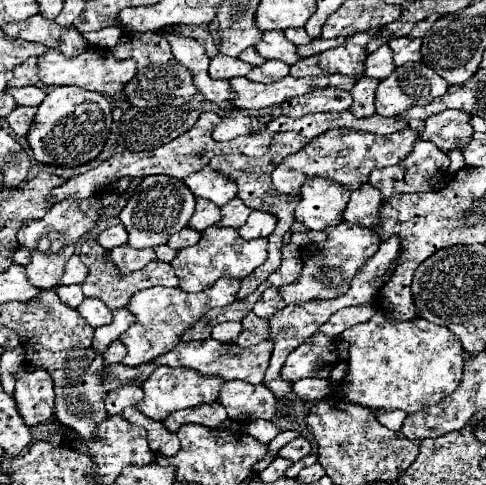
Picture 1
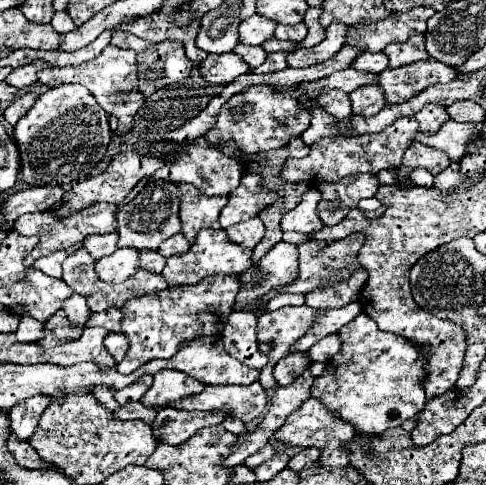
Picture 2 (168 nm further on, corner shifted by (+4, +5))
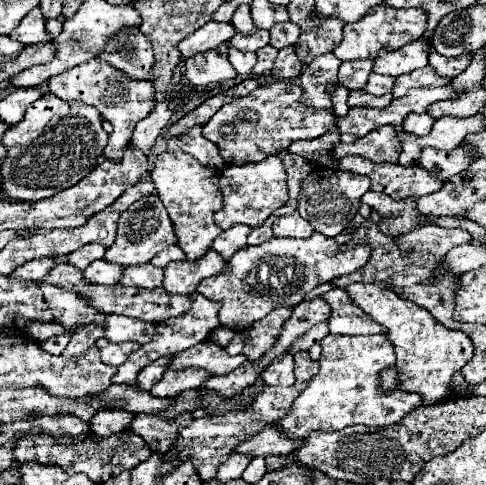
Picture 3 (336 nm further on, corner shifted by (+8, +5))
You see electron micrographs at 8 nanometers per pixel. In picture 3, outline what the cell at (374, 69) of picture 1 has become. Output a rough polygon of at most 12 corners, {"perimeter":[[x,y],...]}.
{"perimeter":[[370,58],[342,62],[338,82],[362,90],[372,72]]}

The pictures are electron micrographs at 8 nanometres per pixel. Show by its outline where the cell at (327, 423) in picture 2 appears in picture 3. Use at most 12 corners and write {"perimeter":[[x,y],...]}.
{"perimeter":[[264,426],[234,452],[286,456],[302,440],[290,440],[274,426]]}

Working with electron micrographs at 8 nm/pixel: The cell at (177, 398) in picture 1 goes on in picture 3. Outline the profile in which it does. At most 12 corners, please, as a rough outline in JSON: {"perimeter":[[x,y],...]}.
{"perimeter":[[166,370],[150,394],[174,398],[200,386],[204,370]]}

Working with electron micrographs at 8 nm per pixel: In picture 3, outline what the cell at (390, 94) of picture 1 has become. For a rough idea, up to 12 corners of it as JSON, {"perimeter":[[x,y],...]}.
{"perimeter":[[432,66],[396,78],[394,98],[410,88],[446,86],[450,78],[438,76]]}

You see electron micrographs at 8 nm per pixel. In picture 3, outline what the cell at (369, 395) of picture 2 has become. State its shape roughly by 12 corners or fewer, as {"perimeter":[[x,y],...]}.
{"perimeter":[[328,334],[320,372],[274,422],[288,438],[392,426],[420,396],[380,394],[380,336]]}

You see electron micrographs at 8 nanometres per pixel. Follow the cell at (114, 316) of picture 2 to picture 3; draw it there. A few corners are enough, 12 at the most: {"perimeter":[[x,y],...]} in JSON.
{"perimeter":[[106,316],[110,342],[150,342],[156,324]]}

